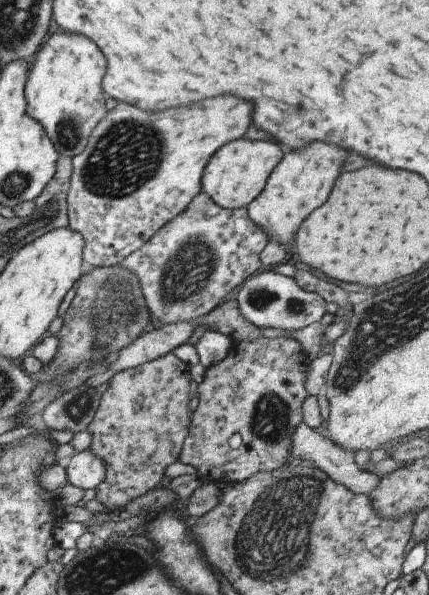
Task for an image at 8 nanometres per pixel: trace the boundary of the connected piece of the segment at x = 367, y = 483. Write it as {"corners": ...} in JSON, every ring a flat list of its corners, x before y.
{"corners":[[301,422,295,428,291,447,293,458,303,458,304,463,313,463,319,466,329,478,345,486,351,493,368,494,373,492,376,485,379,484,379,476,359,469,354,462,353,452,350,452,347,448,342,448,333,440,330,440,330,437,321,430,313,429,305,422]]}

